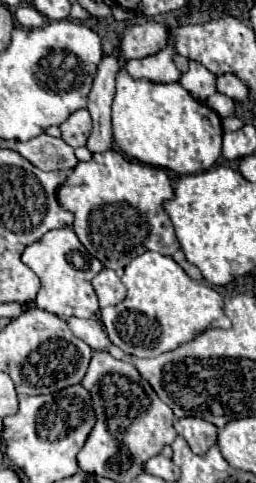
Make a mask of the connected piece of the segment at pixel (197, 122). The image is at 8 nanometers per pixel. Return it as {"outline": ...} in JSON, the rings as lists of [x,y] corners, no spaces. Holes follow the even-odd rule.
{"outline":[[[124,69],[116,77],[116,97],[112,103],[114,143],[142,163],[164,167],[180,175],[210,169],[222,153],[220,117],[204,103],[190,97],[180,83],[136,81]],[[164,93],[176,93],[176,101]]]}

